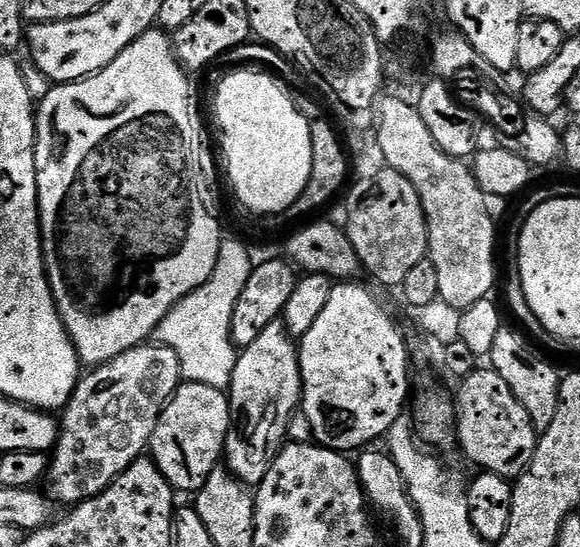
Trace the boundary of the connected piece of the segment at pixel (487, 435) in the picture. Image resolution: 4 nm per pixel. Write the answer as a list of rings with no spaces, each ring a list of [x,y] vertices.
[[[492,369],[472,371],[466,379],[460,380],[458,387],[461,388],[455,391],[455,402],[460,450],[465,450],[466,457],[475,466],[481,467],[477,469],[482,472],[516,480],[529,468],[539,438],[531,417],[527,417],[527,409],[519,405],[507,381],[503,381],[503,377]]]

